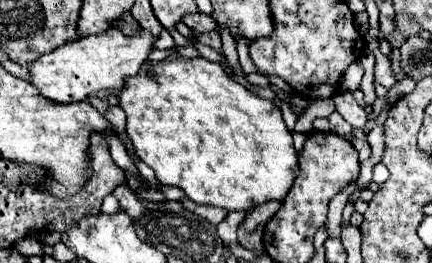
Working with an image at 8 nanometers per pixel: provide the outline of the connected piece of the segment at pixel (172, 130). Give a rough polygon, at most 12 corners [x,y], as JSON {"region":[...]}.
{"region":[[203,57],[117,97],[137,157],[197,205],[283,201],[281,111]]}

